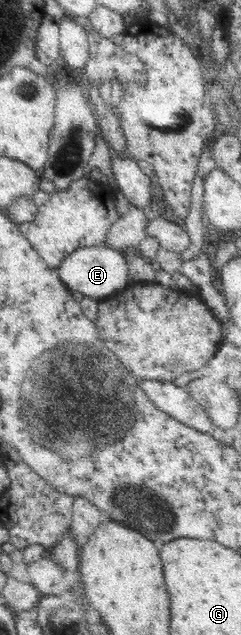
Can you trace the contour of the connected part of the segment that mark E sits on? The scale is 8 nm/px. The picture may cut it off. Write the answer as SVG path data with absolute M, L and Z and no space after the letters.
M104 244L76 249L76 252L68 254L60 262L56 271L60 280L64 281L64 285L78 297L90 297L99 302L112 298L113 295L132 284L124 250L106 247Z

